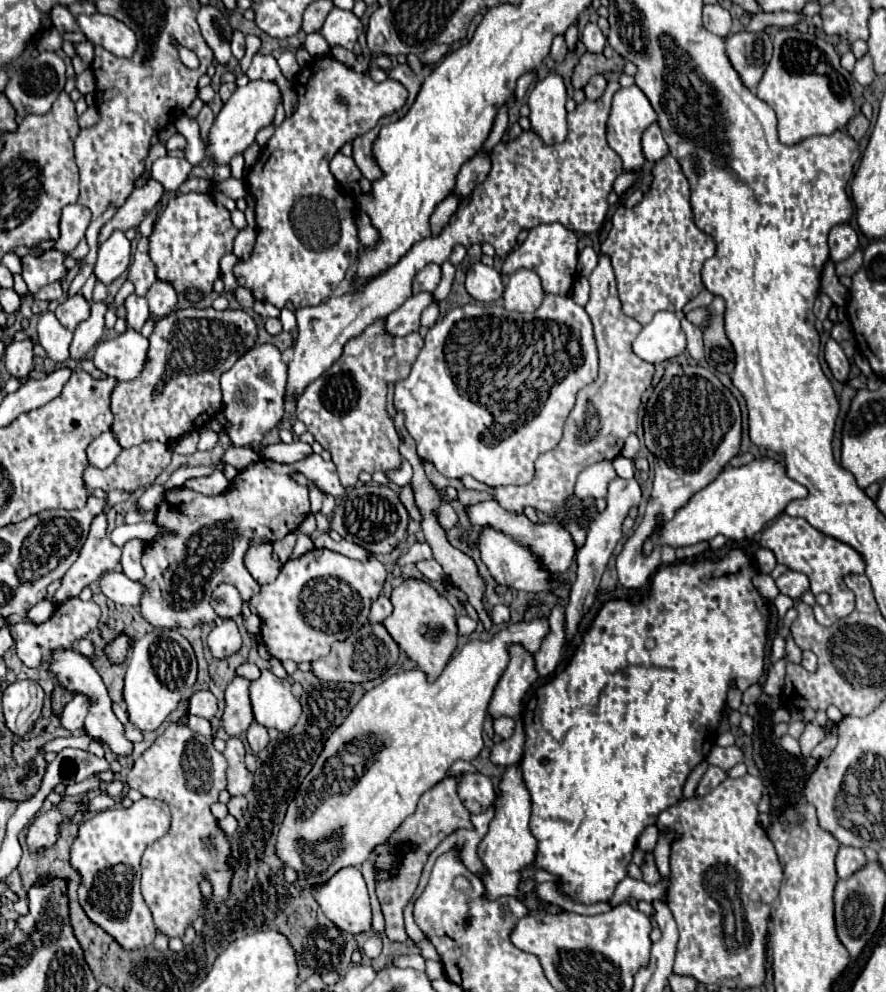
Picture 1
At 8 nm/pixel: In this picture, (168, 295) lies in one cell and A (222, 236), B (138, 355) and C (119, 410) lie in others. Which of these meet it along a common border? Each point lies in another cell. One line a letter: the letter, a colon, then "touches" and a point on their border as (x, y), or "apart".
A: touches (168, 284)
B: apart
C: touches (168, 313)

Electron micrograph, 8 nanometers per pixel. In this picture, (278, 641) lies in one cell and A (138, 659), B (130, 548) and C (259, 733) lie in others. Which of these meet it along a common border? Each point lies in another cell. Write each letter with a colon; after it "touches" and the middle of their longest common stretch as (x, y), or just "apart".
A: apart
B: apart
C: apart

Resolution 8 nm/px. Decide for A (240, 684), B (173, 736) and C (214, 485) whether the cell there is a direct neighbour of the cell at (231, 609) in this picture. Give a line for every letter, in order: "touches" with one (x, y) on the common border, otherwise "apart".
A: apart
B: apart
C: apart

